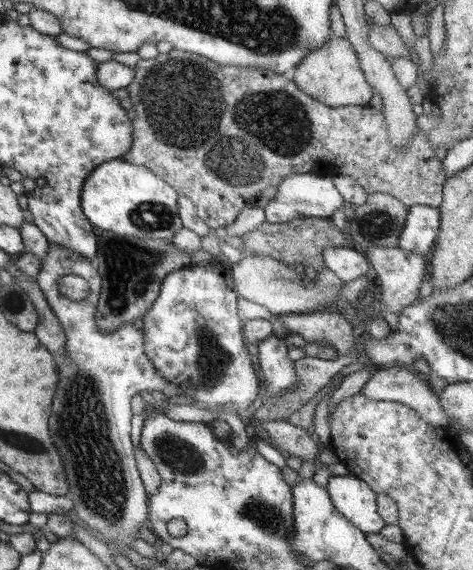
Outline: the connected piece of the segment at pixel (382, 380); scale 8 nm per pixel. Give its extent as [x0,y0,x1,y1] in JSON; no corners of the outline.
[360,366,449,429]

